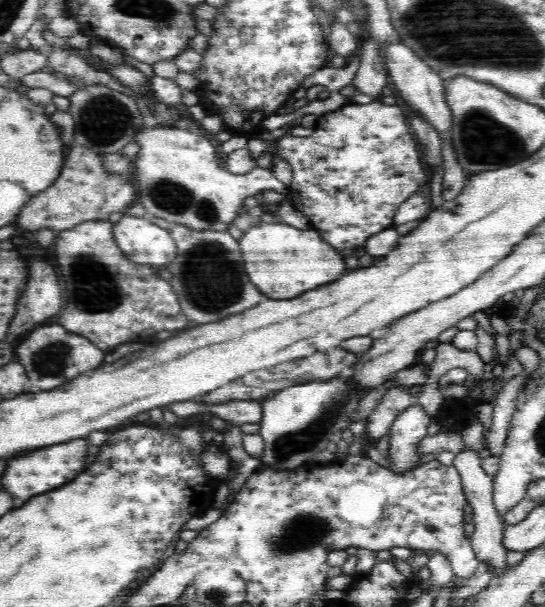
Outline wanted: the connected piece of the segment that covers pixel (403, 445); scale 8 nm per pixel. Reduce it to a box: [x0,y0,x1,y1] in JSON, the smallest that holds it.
[388,403,430,475]

